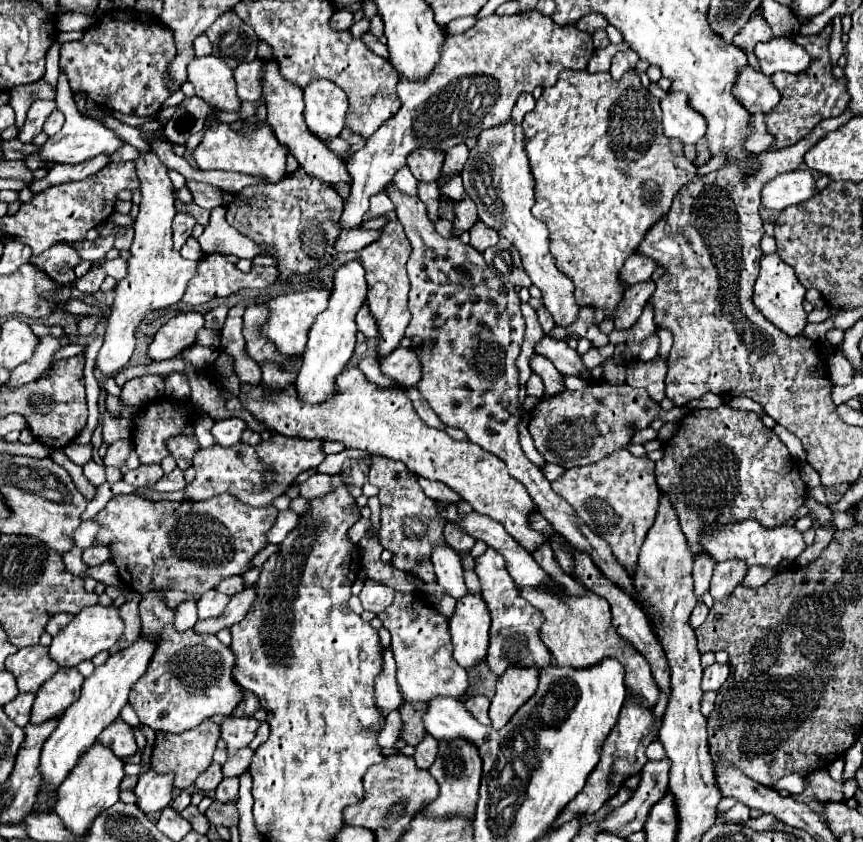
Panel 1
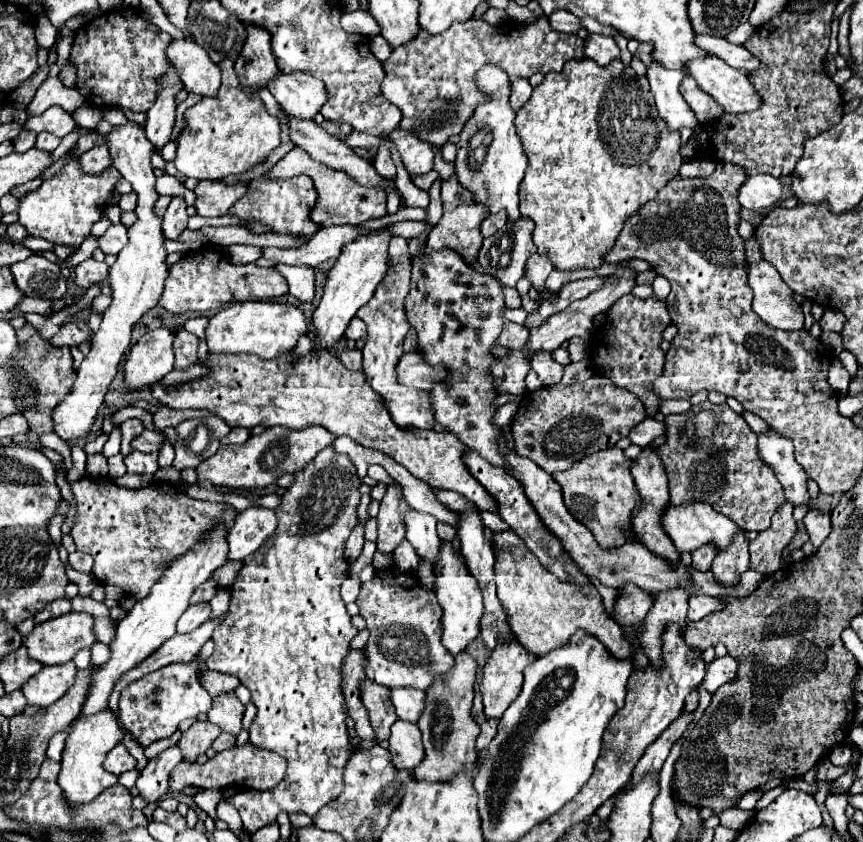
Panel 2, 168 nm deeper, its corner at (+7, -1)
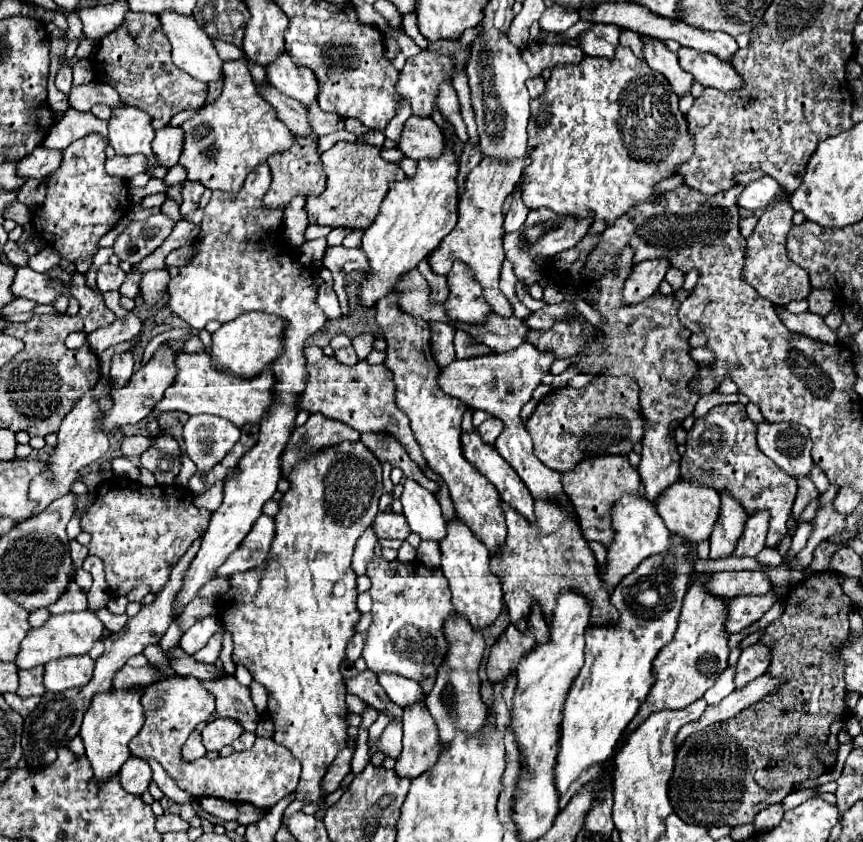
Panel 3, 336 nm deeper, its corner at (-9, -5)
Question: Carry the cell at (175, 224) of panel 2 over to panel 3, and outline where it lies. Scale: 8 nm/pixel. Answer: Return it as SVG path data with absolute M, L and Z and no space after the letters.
M192 181L184 183L184 187L182 187L182 205L180 205L182 217L188 217L196 209L196 203L198 203L200 195L204 193L204 189L206 187L202 183L192 183Z

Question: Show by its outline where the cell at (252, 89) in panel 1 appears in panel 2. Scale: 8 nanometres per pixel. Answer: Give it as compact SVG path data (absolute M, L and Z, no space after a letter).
M224 59L220 63L222 69L222 87L216 97L202 97L200 103L190 107L186 111L188 127L182 131L182 135L176 139L178 151L176 151L176 169L184 177L196 177L196 179L220 179L228 175L240 175L250 169L254 169L260 163L266 163L270 153L280 145L280 122L270 115L258 95L244 93L240 79L234 71L234 63L230 59Z

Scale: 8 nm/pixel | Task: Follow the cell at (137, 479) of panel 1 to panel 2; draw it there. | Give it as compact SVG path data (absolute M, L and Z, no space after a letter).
M132 451L128 457L124 457L124 463L128 467L128 473L140 473L140 475L154 475L158 471L158 453L140 453Z

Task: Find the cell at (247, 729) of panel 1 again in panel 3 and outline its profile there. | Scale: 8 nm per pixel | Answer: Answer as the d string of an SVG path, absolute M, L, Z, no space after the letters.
M224 675L224 679L216 679L216 683L200 683L216 697L220 717L236 719L244 731L256 731L260 715L250 699L248 687L242 687L234 675Z

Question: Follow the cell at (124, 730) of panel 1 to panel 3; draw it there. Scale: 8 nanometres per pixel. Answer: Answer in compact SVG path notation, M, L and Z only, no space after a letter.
M130 757L124 767L120 769L120 783L124 791L132 795L142 795L148 791L148 785L152 781L152 769L148 763L144 763L138 757Z

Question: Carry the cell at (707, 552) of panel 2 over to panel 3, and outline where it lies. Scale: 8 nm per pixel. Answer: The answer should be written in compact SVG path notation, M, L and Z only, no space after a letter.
M728 491L720 493L720 501L722 507L716 521L716 529L710 535L710 559L732 555L748 519L748 513L740 507L740 503L736 503L736 499L732 499L732 495L728 495Z

